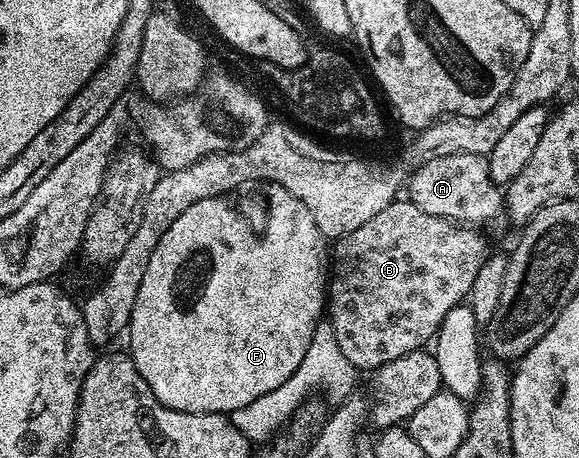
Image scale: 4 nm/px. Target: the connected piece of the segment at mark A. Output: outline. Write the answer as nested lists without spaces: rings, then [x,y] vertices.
[[[454,153],[446,157],[434,157],[423,160],[421,167],[412,175],[412,184],[407,184],[410,202],[418,205],[426,213],[434,217],[450,219],[453,223],[479,228],[480,223],[488,223],[491,219],[501,218],[505,210],[501,184],[490,177],[490,169],[485,156],[474,153]]]

